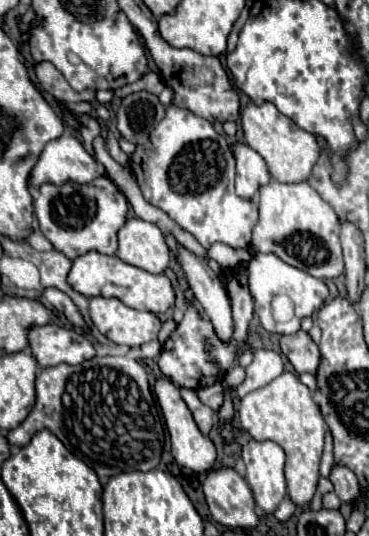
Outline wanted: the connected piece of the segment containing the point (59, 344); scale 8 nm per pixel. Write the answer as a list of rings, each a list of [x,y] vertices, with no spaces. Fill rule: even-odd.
[[[42,325],[30,329],[30,349],[40,367],[54,367],[60,363],[80,365],[96,355],[94,345],[74,329],[58,325]]]

